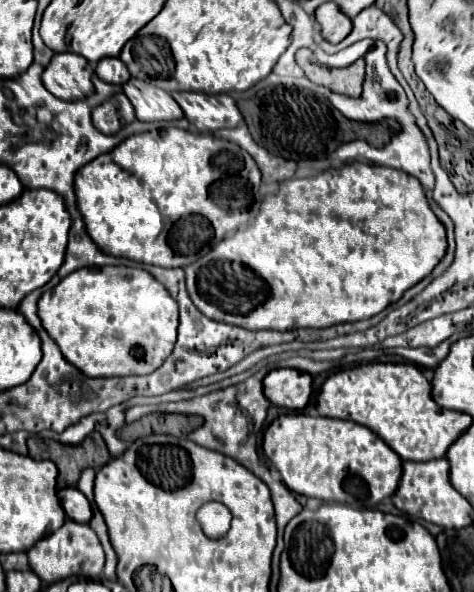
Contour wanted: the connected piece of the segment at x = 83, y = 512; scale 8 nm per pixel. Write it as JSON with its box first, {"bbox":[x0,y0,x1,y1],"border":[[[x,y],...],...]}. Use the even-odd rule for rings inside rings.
{"bbox":[59,488,93,522],"border":[[[77,488],[59,490],[59,498],[61,498],[61,504],[71,520],[75,520],[75,522],[89,522],[91,520],[91,516],[93,516],[91,504]]]}

